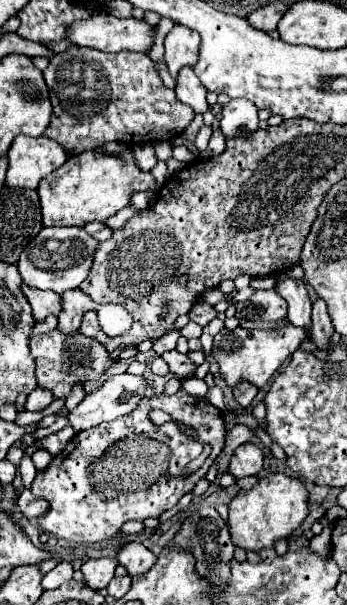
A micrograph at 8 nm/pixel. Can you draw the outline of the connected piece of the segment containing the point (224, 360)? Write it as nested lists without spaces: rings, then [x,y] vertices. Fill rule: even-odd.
[[[288,325],[280,331],[260,331],[260,329],[244,329],[236,327],[234,331],[228,331],[226,327],[214,337],[212,357],[218,363],[220,379],[226,381],[228,387],[236,387],[236,383],[252,383],[258,389],[262,389],[270,377],[280,369],[280,365],[300,347],[300,343],[306,339],[306,331],[294,325]]]

